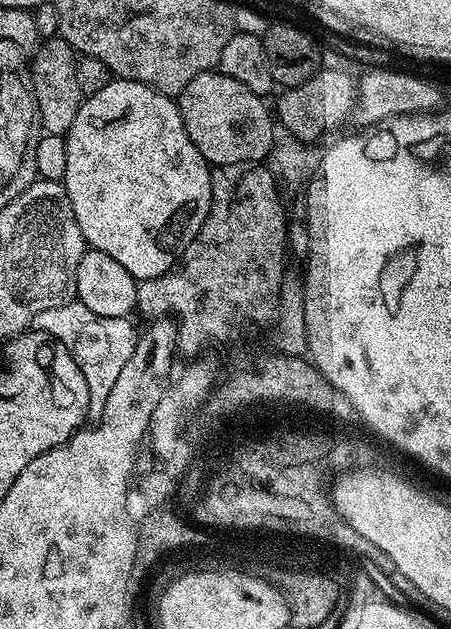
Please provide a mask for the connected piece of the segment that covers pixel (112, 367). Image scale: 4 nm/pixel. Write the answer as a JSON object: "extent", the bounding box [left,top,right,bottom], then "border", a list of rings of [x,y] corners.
{"extent":[31,300,138,416],"border":[[[69,300],[58,309],[47,309],[32,318],[31,329],[62,344],[78,364],[87,384],[89,415],[98,416],[102,412],[123,365],[133,354],[138,334],[131,322],[131,319],[122,317],[98,317],[79,300]]]}

